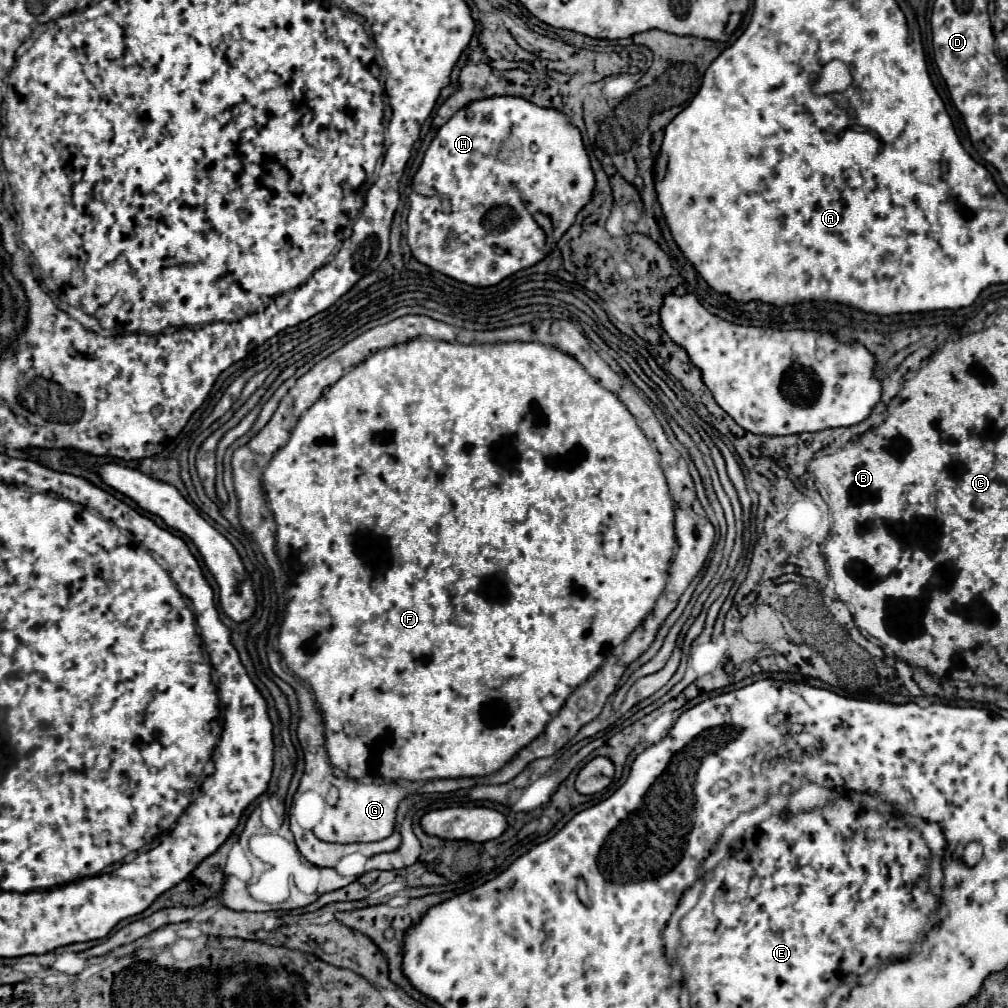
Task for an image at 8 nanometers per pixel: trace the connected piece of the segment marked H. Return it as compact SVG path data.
M513 96L485 98L461 108L439 128L423 156L417 178L447 198L449 212L441 208L437 198L411 194L407 244L413 256L445 276L479 288L495 286L517 270L543 260L547 256L547 234L545 226L539 224L541 216L549 220L553 234L563 234L573 224L577 212L591 200L595 186L595 176L579 130L561 112L539 108Z

